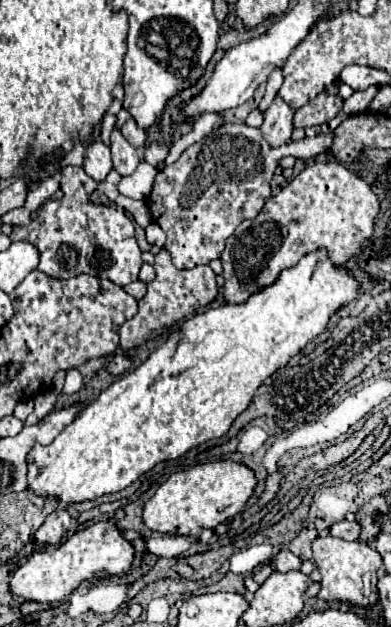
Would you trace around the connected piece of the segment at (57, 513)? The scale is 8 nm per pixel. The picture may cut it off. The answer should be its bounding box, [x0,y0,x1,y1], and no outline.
[34,508,70,544]

